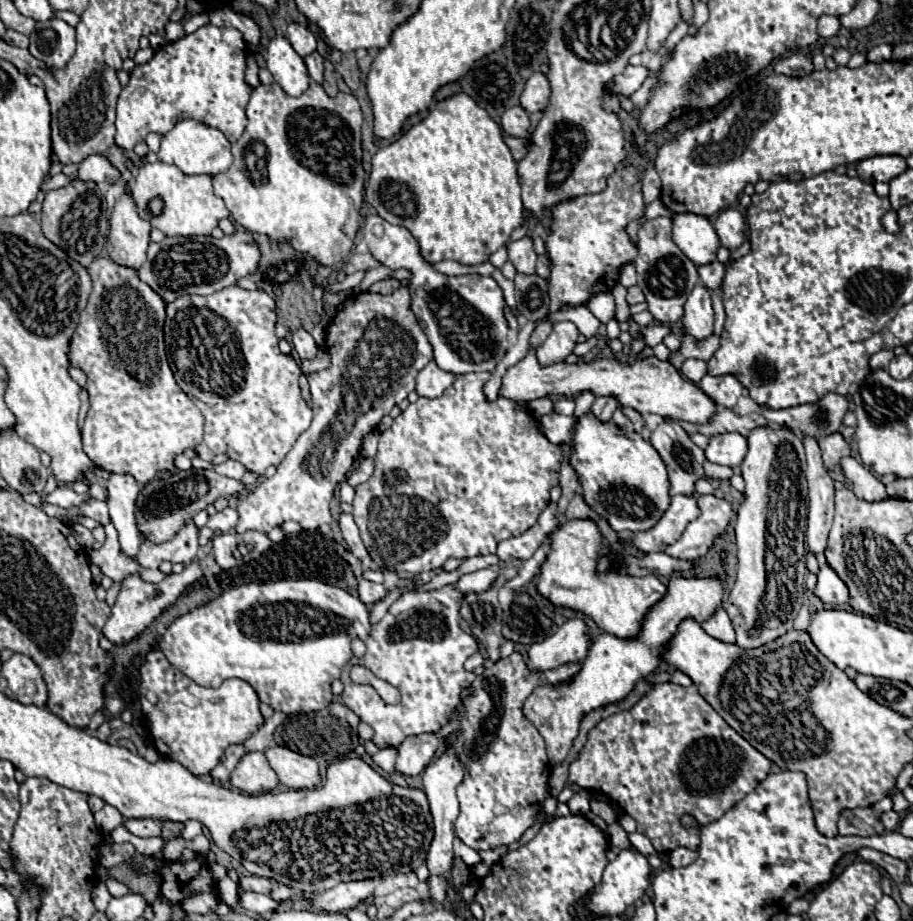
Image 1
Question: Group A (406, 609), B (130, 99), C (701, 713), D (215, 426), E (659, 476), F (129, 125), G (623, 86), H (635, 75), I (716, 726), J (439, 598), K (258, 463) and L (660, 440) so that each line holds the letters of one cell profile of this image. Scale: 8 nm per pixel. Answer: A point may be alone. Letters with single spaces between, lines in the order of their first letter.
A J
B F
C I
D K
E
G H
L

